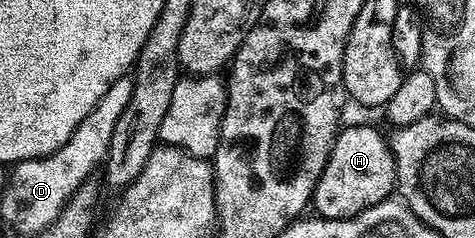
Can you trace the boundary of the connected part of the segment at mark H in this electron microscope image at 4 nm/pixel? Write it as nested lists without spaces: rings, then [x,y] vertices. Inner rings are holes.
[[[345,126],[336,133],[335,143],[331,145],[325,168],[315,185],[313,210],[315,206],[314,213],[321,218],[352,218],[379,202],[388,201],[396,189],[395,157],[391,154],[385,134],[383,138],[382,132],[374,130],[371,126]]]

